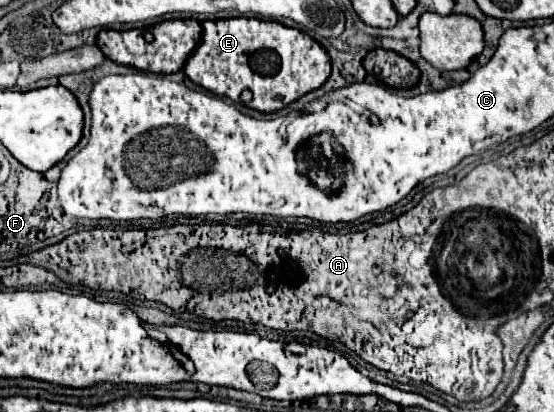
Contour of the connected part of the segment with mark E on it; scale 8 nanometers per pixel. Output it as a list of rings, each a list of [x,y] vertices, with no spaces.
[[[259,18],[207,20],[201,22],[201,28],[203,28],[203,36],[199,40],[199,48],[183,64],[185,76],[191,78],[195,84],[203,86],[205,90],[217,96],[227,96],[233,102],[239,102],[239,94],[245,88],[249,88],[253,92],[253,100],[249,106],[259,112],[275,112],[285,108],[293,100],[301,98],[305,92],[323,86],[331,74],[331,62],[325,48],[297,28],[289,28],[279,22],[259,20]]]

